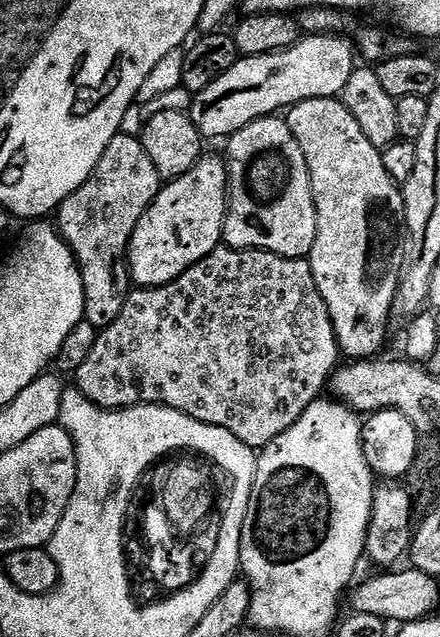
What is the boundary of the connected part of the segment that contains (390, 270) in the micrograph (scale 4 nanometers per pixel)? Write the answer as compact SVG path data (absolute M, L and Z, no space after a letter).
M324 96L294 104L288 109L287 123L307 160L313 205L317 211L317 237L311 240L307 257L313 282L333 318L333 333L337 335L340 351L357 362L376 357L385 344L389 315L394 315L397 287L401 285L403 260L397 257L397 243L403 240L405 198L402 189L387 170L382 149L367 142L363 130L359 130L359 122L351 118L351 110L347 110L340 99Z

